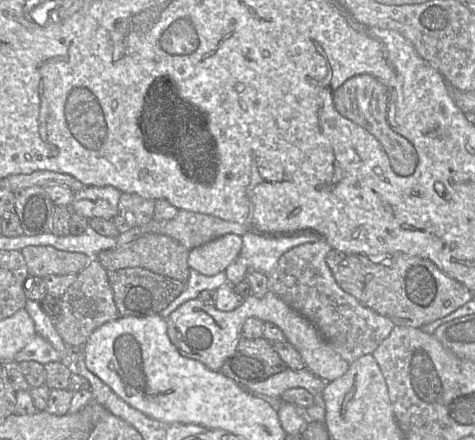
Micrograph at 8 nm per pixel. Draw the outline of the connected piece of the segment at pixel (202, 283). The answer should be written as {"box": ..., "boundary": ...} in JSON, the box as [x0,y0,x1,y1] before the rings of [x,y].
{"box":[158,268,228,320],"boundary":[[[190,268],[189,273],[189,278],[184,292],[158,314],[165,320],[168,319],[173,311],[188,300],[198,298],[202,291],[217,290],[221,285],[226,284],[228,281],[225,271],[214,276],[205,276]]]}

